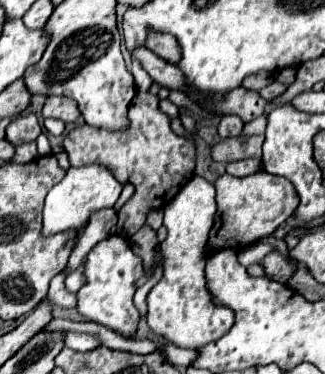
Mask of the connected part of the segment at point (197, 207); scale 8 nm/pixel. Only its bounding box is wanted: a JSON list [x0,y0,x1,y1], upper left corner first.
[148,176,234,348]

